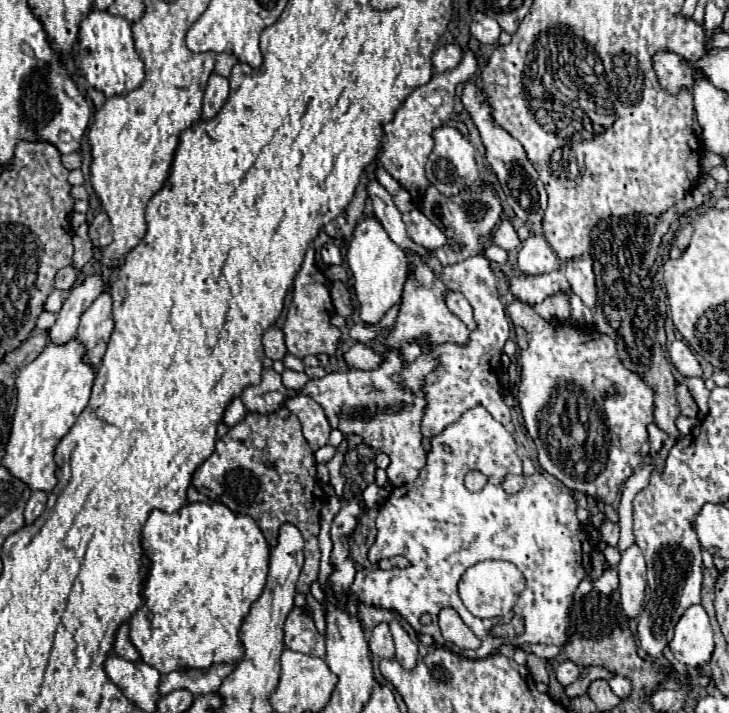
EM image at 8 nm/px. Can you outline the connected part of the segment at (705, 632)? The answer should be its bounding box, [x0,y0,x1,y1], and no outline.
[669,604,713,668]

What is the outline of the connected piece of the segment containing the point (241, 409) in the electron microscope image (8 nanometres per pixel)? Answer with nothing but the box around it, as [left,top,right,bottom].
[223,398,247,428]

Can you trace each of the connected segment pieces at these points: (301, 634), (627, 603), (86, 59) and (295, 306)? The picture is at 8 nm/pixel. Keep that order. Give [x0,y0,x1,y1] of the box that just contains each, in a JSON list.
[[283,592,325,658],[617,544,647,618],[77,10,143,98],[283,248,341,358]]

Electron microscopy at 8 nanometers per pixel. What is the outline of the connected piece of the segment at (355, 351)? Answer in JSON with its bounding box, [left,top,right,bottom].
[345,342,385,370]

